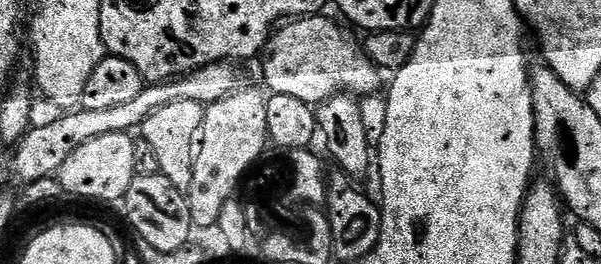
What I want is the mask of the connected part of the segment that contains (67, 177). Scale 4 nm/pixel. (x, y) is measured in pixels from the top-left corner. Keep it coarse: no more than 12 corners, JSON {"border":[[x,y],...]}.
{"border":[[127,133],[84,141],[64,161],[65,194],[125,200],[139,152]]}

